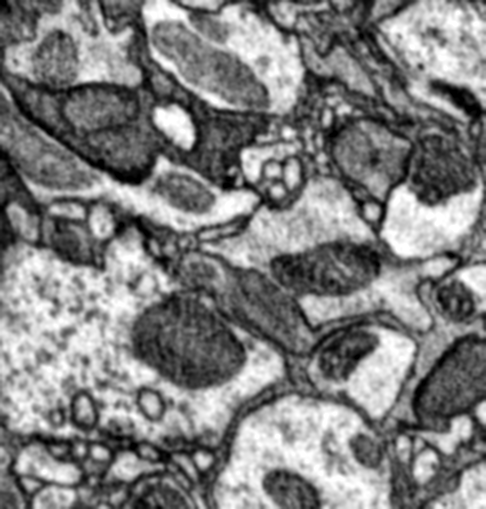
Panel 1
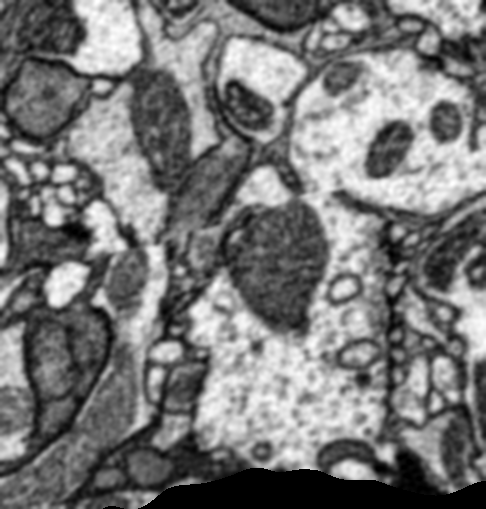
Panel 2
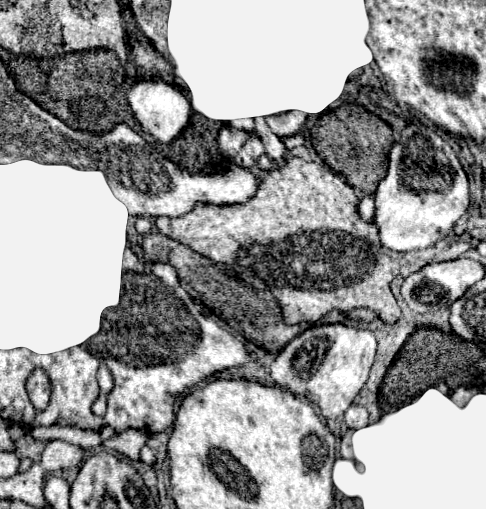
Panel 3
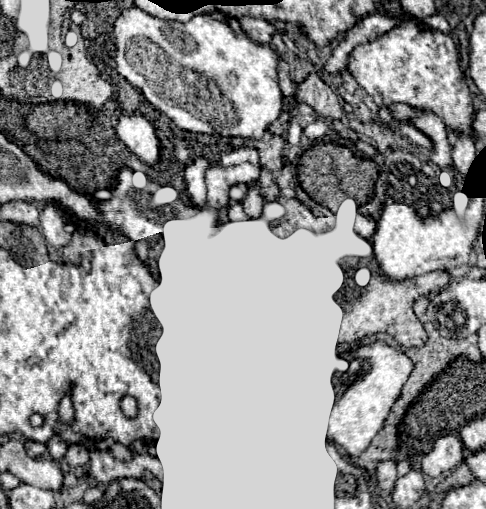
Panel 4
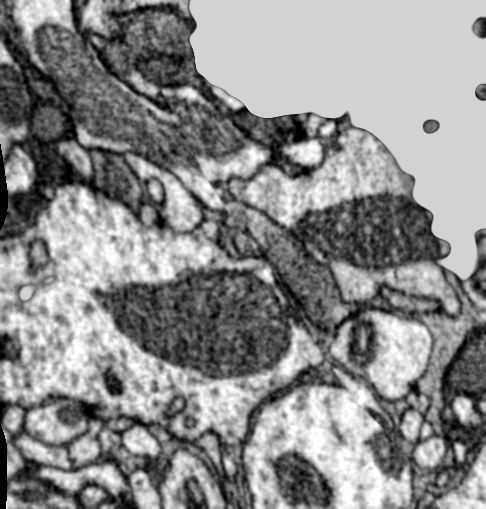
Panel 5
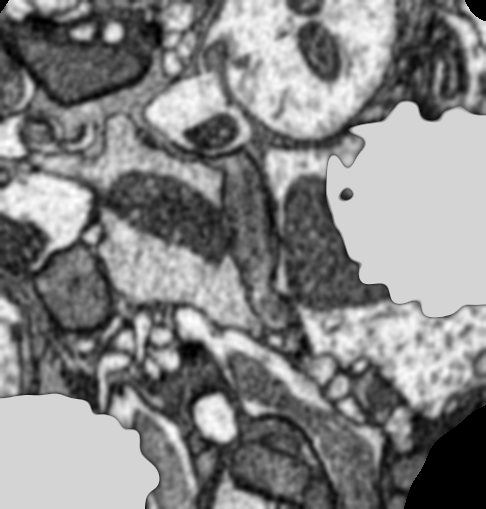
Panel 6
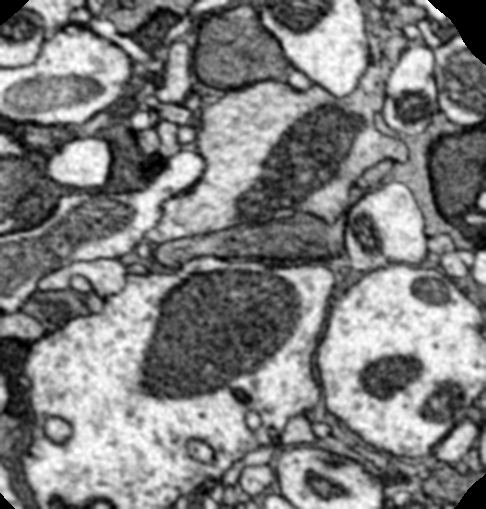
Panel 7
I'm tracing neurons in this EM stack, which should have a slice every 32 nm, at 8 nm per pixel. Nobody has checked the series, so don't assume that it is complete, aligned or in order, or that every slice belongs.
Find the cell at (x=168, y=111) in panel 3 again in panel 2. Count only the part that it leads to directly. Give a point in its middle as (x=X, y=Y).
(x=66, y=280)

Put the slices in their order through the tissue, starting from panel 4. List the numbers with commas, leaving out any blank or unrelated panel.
4, 1, 2, 6, 3, 7, 5

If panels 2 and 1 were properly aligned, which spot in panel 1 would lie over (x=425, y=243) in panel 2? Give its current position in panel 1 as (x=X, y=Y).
(x=188, y=488)

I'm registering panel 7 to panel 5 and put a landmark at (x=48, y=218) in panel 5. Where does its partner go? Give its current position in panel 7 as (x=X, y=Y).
(x=39, y=398)

